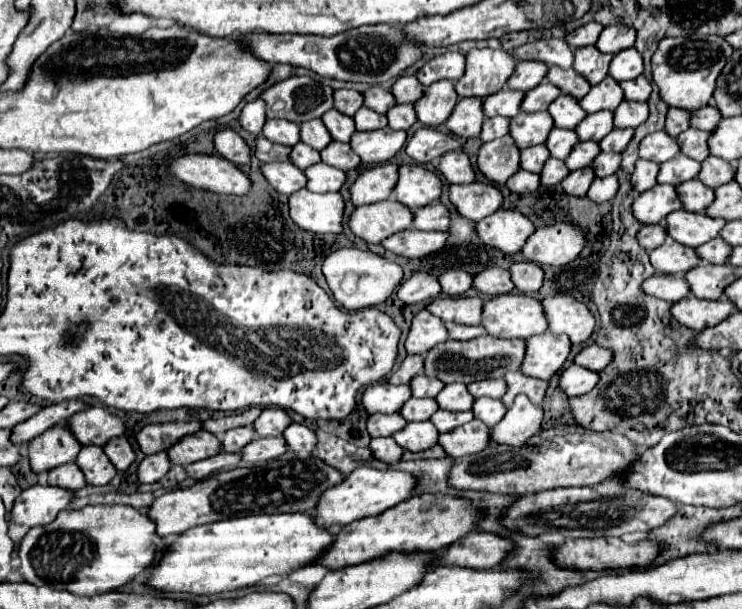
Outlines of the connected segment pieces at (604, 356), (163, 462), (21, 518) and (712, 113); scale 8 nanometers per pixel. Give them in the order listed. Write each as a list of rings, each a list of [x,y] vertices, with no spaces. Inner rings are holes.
[[[590,345],[590,347],[584,347],[576,359],[574,359],[576,365],[580,367],[586,367],[590,371],[604,371],[604,367],[608,367],[608,363],[612,363],[612,351],[608,351],[608,347],[598,347],[598,345]]]
[[[160,451],[156,455],[144,457],[144,461],[138,465],[138,479],[140,483],[156,483],[160,481],[170,469],[170,459],[166,451]]]
[[[32,485],[20,493],[10,511],[10,517],[16,523],[24,523],[28,527],[46,525],[52,519],[56,519],[56,515],[64,511],[74,497],[76,493],[64,491],[60,487]]]
[[[706,105],[700,111],[694,111],[692,115],[692,127],[696,129],[704,129],[704,131],[716,131],[716,127],[720,125],[720,111],[716,111],[714,105]]]

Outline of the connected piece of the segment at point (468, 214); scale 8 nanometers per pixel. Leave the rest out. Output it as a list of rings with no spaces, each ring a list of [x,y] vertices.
[[[492,183],[450,185],[450,201],[470,221],[480,221],[502,207],[502,191]]]

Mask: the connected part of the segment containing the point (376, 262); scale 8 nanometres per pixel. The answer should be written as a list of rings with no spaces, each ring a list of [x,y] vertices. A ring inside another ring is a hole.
[[[344,247],[344,249],[330,253],[324,261],[322,273],[328,281],[330,291],[334,293],[334,299],[348,311],[358,311],[358,309],[384,303],[394,293],[394,289],[400,285],[404,277],[402,267],[398,263],[386,261],[384,257],[372,251],[362,251],[356,247]]]

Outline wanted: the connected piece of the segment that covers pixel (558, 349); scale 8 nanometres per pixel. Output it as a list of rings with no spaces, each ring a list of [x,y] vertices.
[[[550,331],[542,335],[532,335],[526,339],[526,357],[522,371],[530,377],[552,379],[570,355],[570,339],[566,335],[552,335]]]

